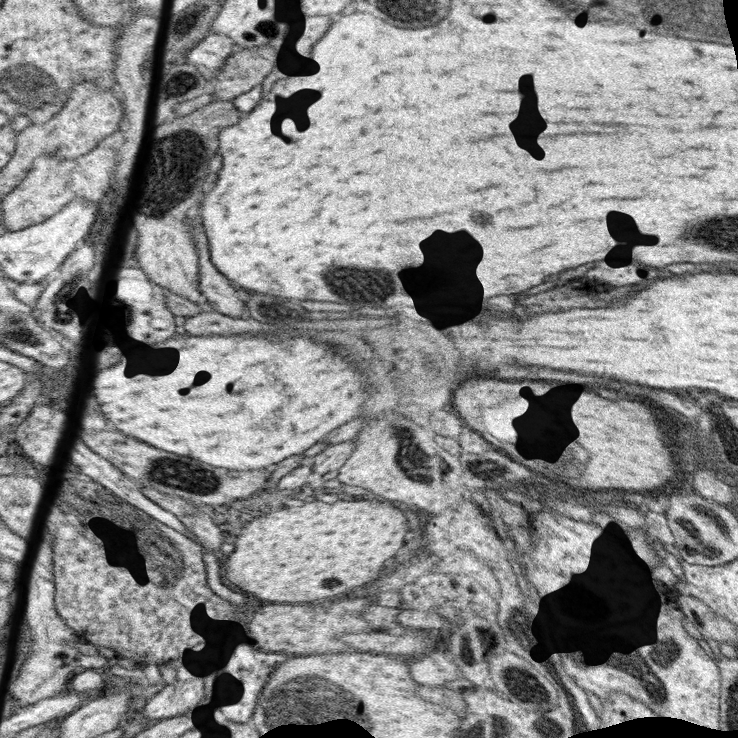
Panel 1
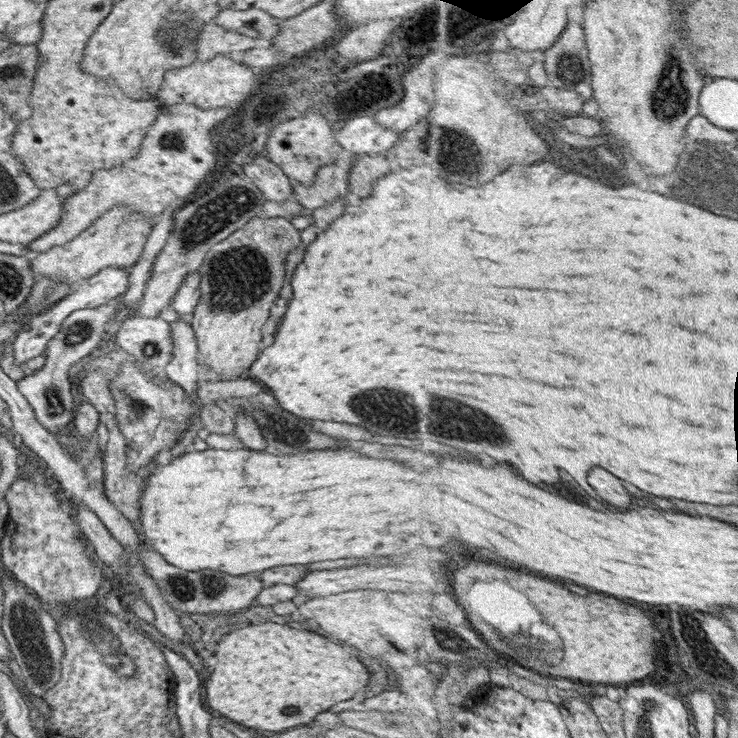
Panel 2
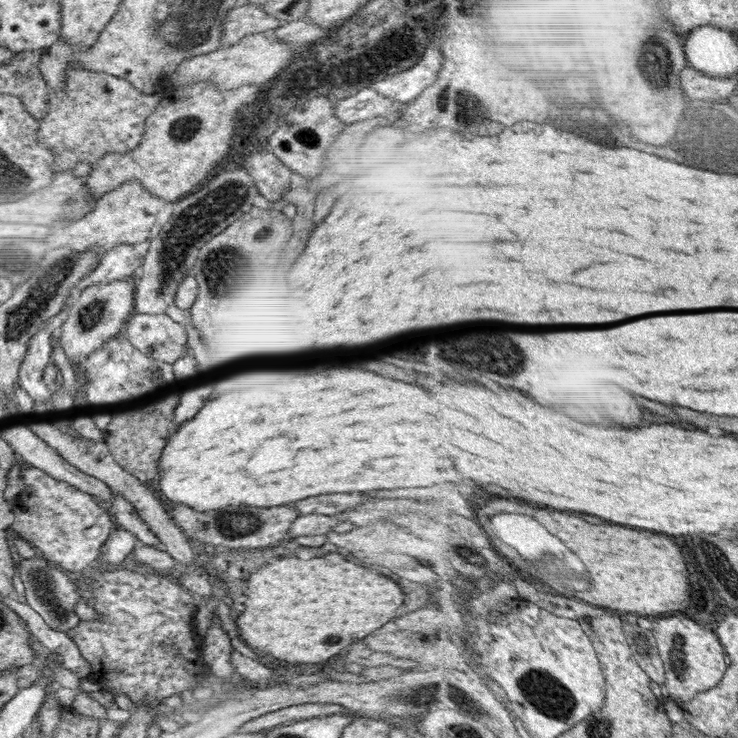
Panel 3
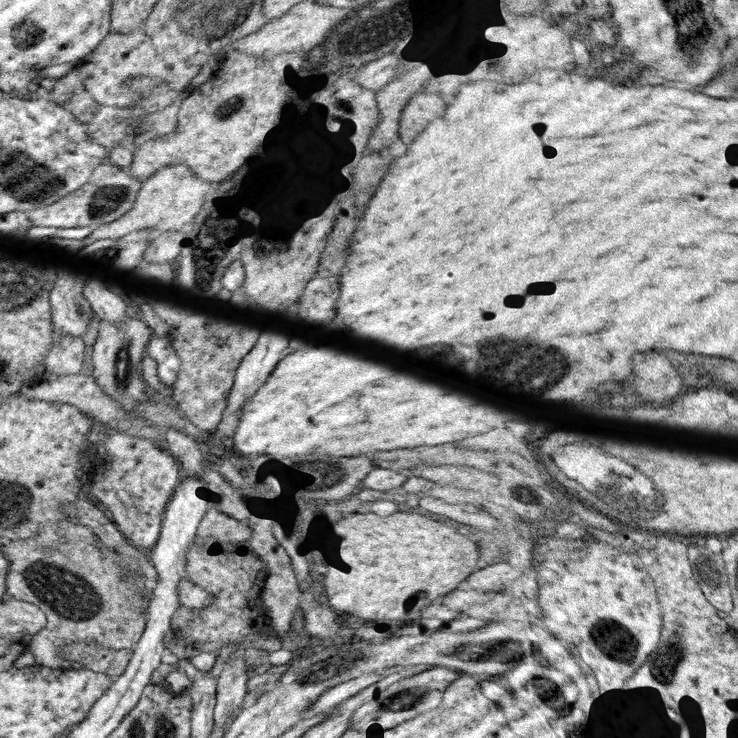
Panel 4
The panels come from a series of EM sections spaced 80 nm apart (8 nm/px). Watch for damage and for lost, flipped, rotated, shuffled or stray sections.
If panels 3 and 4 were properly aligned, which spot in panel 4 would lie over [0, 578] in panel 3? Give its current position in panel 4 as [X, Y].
[84, 555]

